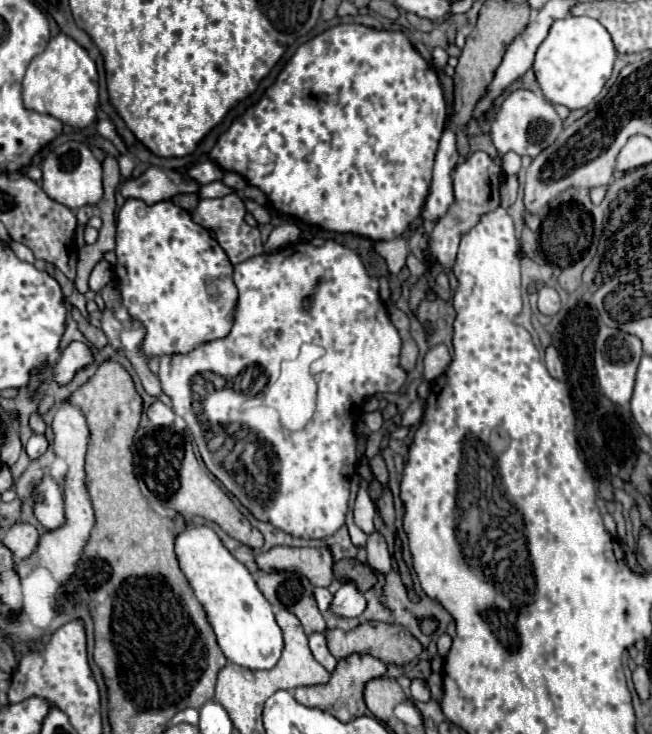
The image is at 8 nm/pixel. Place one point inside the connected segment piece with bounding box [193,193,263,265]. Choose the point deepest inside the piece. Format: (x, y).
(226, 216)

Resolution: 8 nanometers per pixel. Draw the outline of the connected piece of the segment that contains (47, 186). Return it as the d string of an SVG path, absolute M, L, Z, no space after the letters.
M67 141L53 151L43 161L43 191L57 203L77 211L85 205L97 205L103 197L101 185L101 163L95 159L91 149L79 141Z

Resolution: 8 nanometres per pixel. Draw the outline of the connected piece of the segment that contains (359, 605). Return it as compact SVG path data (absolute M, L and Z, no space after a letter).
M353 583L341 585L341 589L333 595L333 601L329 605L329 611L341 617L357 617L363 613L363 609L365 609L365 597L353 587Z

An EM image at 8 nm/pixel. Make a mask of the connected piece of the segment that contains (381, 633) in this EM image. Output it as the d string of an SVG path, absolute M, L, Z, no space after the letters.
M371 621L371 623L359 625L351 631L341 631L341 629L331 631L329 629L329 631L325 631L325 637L327 637L327 647L329 647L331 655L337 659L343 659L345 655L351 655L351 653L369 653L383 663L405 665L405 663L413 661L415 657L419 657L419 653L421 653L419 641L413 639L413 635L403 625L397 625L397 623Z

